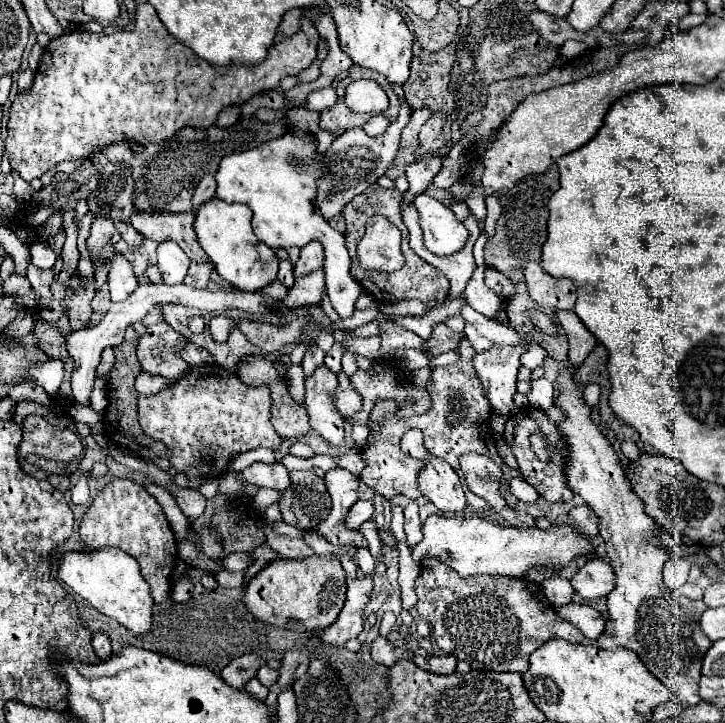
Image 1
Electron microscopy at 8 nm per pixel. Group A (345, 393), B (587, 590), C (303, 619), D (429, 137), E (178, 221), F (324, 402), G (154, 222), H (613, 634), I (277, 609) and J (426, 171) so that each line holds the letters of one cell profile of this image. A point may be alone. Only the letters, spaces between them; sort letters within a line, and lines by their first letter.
A
B
C I
D
E G
F
H
J

